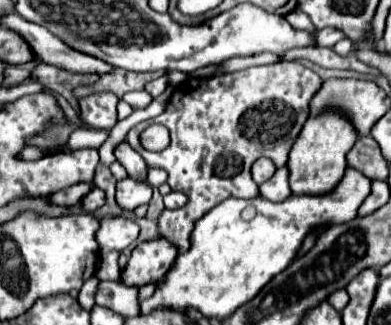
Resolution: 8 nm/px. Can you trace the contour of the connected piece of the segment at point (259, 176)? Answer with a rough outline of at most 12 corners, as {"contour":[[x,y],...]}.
{"contour":[[267,157],[253,165],[253,181],[257,185],[271,179],[275,163]]}

